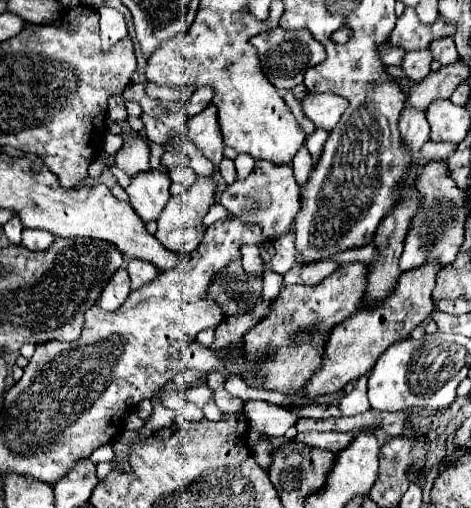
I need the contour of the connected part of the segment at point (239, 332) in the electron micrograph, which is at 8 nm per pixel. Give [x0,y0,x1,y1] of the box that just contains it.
[212,300,274,350]

